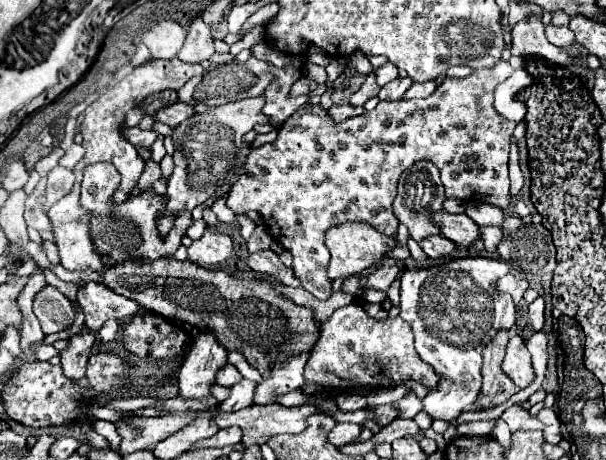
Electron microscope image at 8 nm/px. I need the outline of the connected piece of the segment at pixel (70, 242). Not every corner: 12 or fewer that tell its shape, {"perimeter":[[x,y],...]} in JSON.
{"perimeter":[[79,187],[54,203],[53,225],[61,265],[67,271],[101,271],[103,259],[89,239],[89,213]]}

